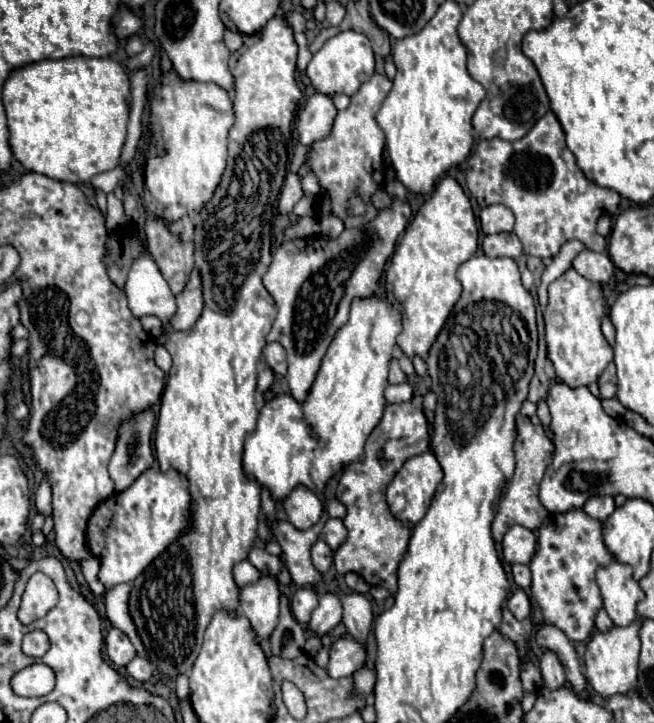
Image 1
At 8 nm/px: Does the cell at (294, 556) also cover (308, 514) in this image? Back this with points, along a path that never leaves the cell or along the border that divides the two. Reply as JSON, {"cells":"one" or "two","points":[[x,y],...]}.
{"cells":"two","points":[[288,520],[297,530],[308,530],[320,521],[325,510]]}

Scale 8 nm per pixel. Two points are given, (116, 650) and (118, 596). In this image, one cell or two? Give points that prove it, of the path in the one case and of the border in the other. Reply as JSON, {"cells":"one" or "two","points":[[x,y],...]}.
{"cells":"two","points":[[109,626],[117,627],[119,628],[119,630],[125,632],[127,636],[129,636],[131,642],[135,645],[135,648],[137,649],[137,655]]}

